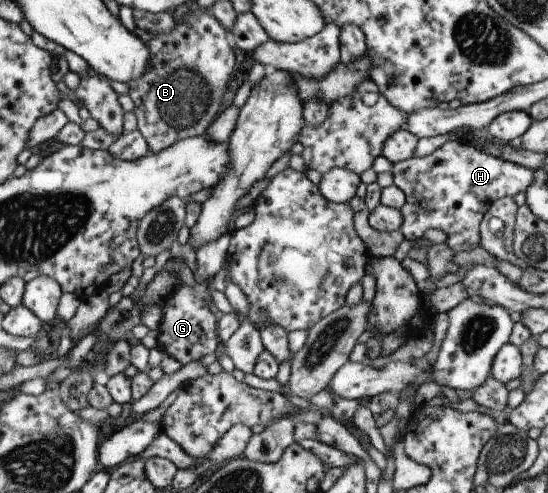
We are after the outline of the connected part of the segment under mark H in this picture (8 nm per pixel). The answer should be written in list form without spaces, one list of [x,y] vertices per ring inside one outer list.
[[[459,139],[445,142],[429,155],[416,158],[409,157],[393,163],[390,172],[393,185],[400,188],[404,194],[403,206],[398,210],[402,216],[399,230],[404,238],[417,241],[422,238],[423,232],[427,228],[437,228],[437,230],[445,232],[447,235],[445,244],[454,252],[473,250],[479,245],[480,220],[494,200],[515,196],[517,192],[524,192],[532,182],[532,172],[528,168],[491,156]]]

